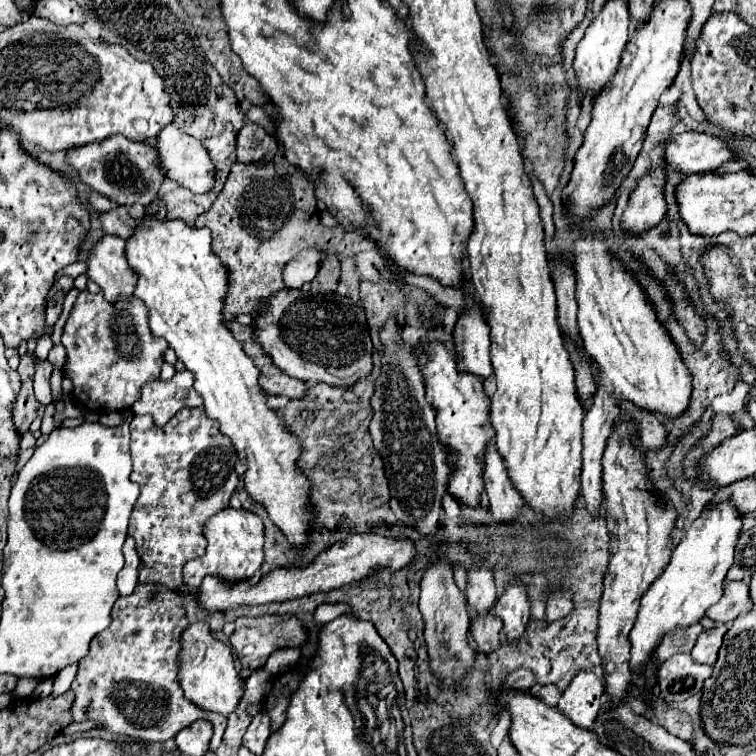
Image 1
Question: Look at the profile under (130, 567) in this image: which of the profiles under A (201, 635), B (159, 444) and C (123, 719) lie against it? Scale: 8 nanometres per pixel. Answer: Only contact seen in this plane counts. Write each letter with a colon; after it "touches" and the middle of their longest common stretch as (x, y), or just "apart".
A: apart
B: touches (135, 546)
C: touches (132, 592)

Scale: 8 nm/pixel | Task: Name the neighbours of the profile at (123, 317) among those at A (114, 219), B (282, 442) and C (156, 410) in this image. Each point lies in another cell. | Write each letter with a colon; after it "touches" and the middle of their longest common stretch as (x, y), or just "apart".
A: apart
B: touches (148, 324)
C: touches (140, 390)

